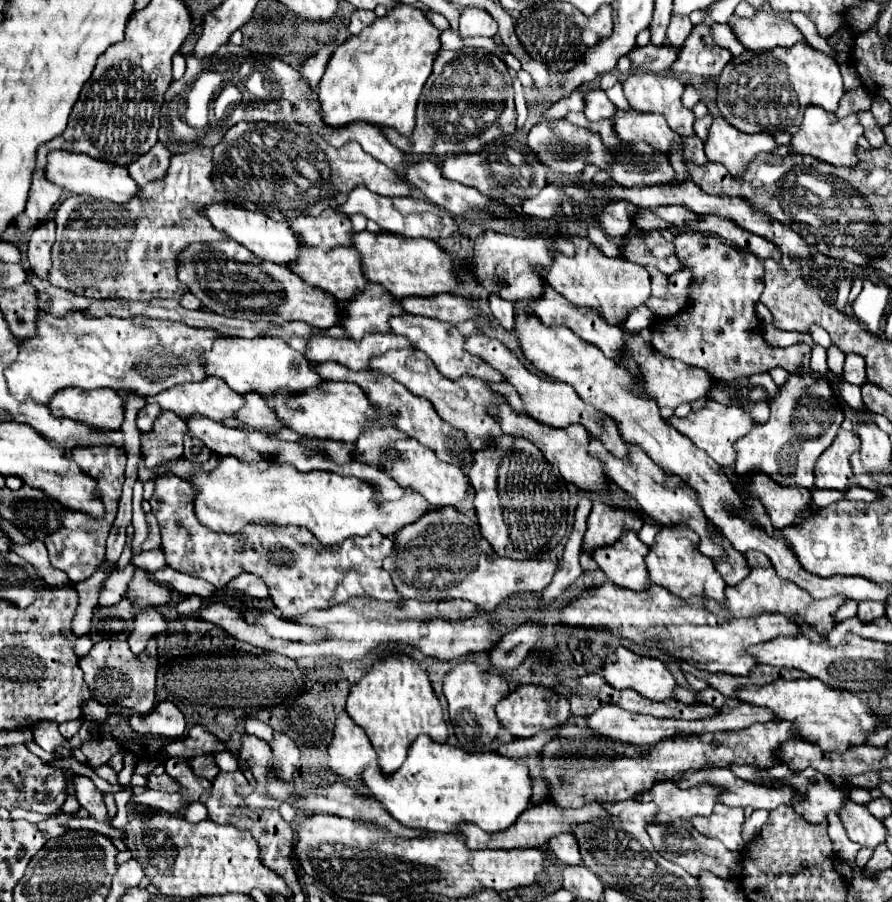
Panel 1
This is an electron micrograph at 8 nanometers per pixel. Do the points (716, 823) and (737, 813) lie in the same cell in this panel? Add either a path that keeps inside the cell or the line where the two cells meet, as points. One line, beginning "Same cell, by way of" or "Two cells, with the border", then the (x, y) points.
Same cell, by way of (726, 823)

